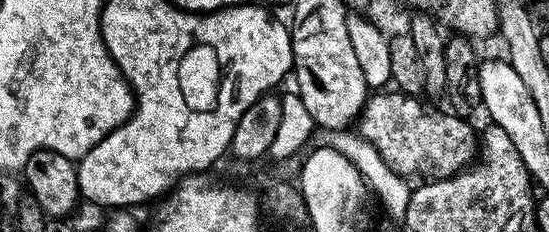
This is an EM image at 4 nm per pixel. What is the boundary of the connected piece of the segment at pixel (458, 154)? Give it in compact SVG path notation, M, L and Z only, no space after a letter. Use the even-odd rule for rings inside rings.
M397 89L371 94L356 120L357 134L368 140L387 165L403 177L426 175L422 177L446 179L466 170L479 154L479 132L474 132L465 118L454 113L445 115L442 111L429 111L422 101Z

